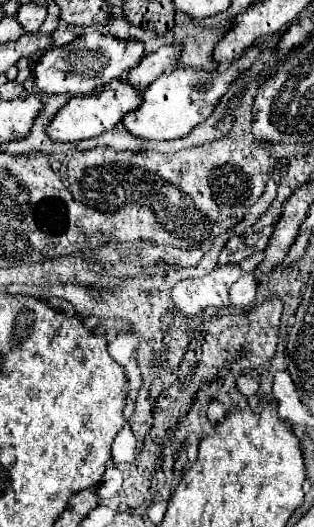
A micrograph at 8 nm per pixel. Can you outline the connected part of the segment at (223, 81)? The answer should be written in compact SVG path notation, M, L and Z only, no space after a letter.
M249 49L239 61L233 61L231 67L227 67L225 71L217 71L217 69L193 71L187 67L173 67L173 71L167 71L161 77L157 77L143 91L141 105L123 117L125 129L133 137L147 139L147 141L171 141L177 137L185 137L197 123L205 121L211 115L217 101L229 89L231 81L239 73L249 69L255 63L255 57L257 57L257 49Z

